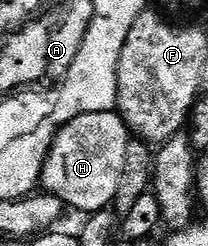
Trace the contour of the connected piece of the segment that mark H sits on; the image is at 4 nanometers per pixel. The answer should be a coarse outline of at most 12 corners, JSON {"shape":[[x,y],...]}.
{"shape":[[119,112],[60,126],[43,192],[91,215],[115,202],[128,124]]}

